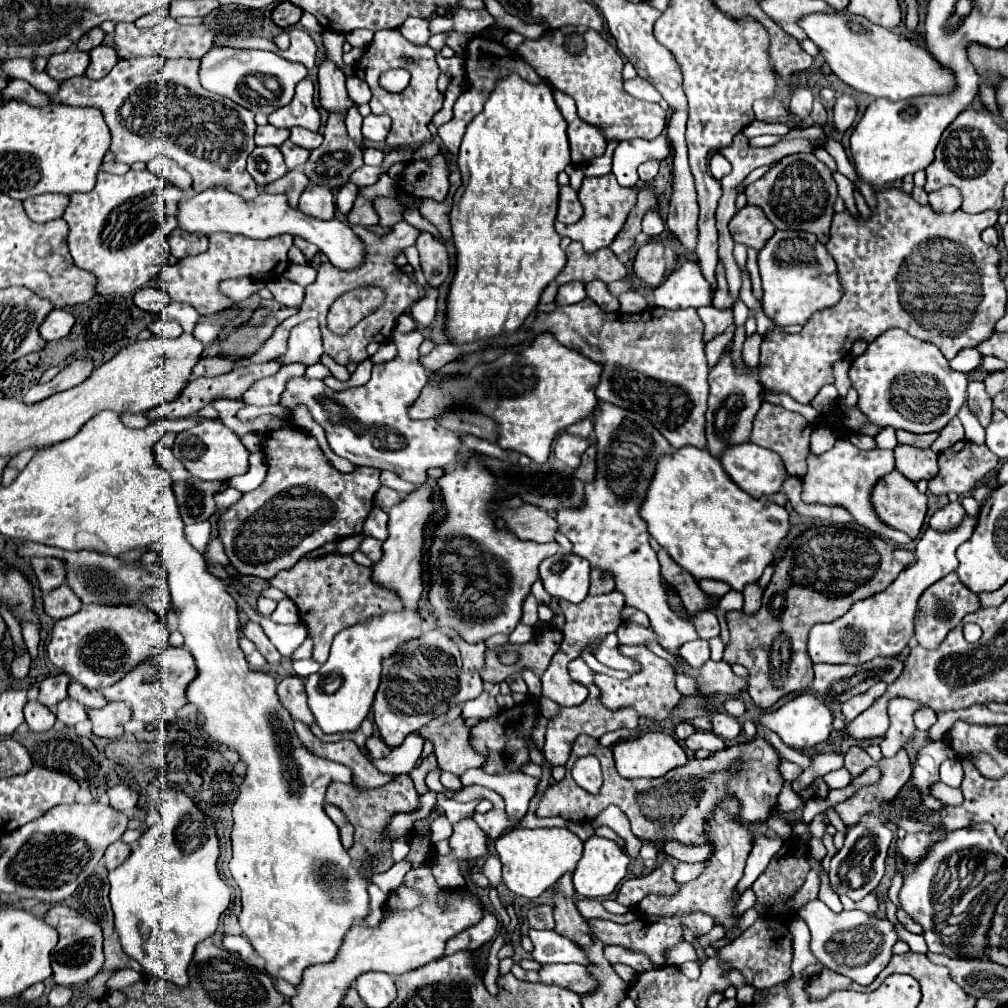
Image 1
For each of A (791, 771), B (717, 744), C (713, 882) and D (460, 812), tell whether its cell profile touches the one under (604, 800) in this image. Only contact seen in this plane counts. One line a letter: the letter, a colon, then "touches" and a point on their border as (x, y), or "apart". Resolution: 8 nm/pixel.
A: touches (780, 771)
B: touches (719, 750)
C: touches (714, 809)
D: apart

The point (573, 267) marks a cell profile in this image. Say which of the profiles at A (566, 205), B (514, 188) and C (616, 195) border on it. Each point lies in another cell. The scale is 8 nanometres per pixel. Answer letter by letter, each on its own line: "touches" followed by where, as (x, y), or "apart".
A: apart
B: touches (563, 266)
C: touches (586, 249)

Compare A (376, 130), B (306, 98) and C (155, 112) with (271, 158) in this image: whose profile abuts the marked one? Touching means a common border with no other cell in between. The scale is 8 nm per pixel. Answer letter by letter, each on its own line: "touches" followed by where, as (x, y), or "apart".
A: apart
B: apart
C: touches (249, 172)

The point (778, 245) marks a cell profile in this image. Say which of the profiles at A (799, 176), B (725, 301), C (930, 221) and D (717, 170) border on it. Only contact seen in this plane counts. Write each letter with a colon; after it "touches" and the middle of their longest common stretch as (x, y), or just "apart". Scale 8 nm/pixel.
A: touches (803, 229)
B: apart
C: touches (839, 281)
D: apart

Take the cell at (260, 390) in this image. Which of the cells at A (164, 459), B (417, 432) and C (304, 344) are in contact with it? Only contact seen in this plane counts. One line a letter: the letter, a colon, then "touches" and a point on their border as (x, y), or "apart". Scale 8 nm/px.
A: apart
B: touches (286, 383)
C: touches (296, 362)

